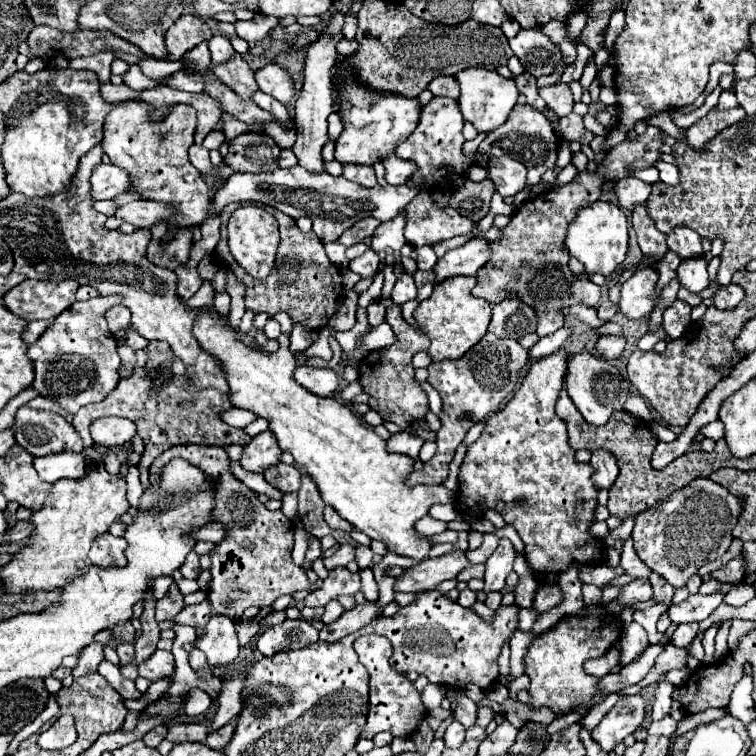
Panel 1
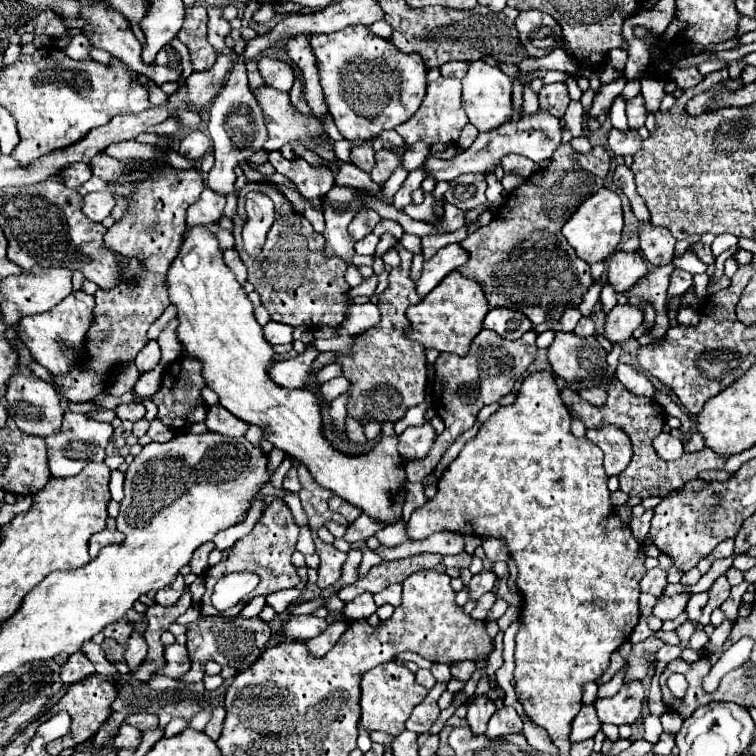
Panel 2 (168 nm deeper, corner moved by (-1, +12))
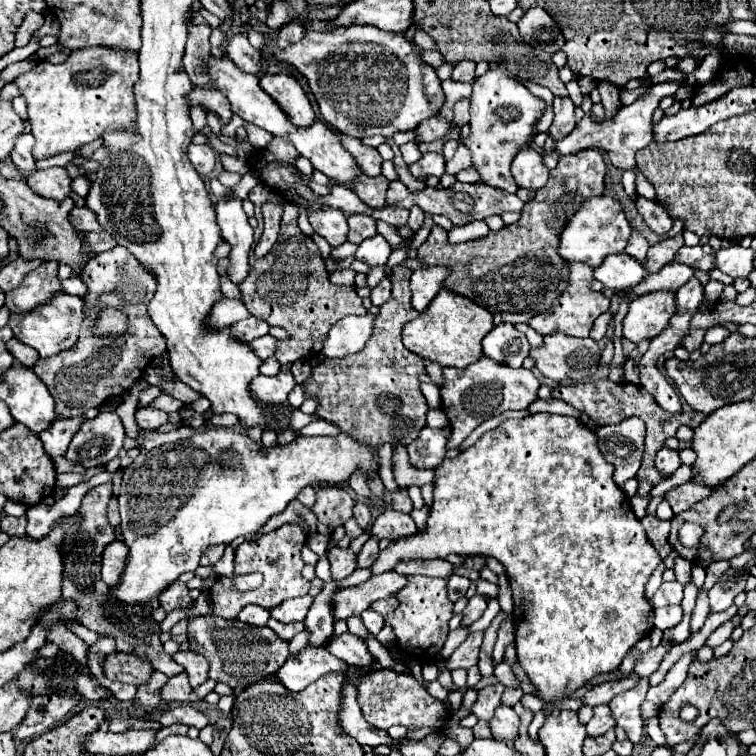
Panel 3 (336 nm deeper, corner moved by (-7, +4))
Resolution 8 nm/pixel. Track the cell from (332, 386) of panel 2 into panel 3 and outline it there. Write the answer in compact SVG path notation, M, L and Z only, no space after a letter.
M296 409L291 414L290 426L293 427L294 430L300 431L304 426L316 420L316 418L318 418L316 414L307 415L299 409Z

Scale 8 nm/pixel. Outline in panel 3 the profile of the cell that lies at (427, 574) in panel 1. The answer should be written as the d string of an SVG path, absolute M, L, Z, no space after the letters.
M384 572L380 576L372 576L370 580L344 588L336 592L334 596L334 618L336 620L346 620L350 616L360 616L366 608L370 608L372 602L380 598L390 598L396 596L400 588L408 582L408 576L398 574L398 572Z

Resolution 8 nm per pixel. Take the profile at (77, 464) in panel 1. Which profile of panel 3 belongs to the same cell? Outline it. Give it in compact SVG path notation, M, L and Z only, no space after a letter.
M114 412L86 420L74 434L64 458L84 468L108 464L124 444L124 426Z

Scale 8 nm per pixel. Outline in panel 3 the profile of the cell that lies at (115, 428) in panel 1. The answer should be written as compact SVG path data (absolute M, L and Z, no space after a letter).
M152 406L146 408L138 408L136 410L136 424L138 428L146 428L146 430L156 430L158 426L168 422L168 414L162 410L156 410Z

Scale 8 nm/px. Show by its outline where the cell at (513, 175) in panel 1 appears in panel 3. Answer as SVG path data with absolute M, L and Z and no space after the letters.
M532 148L518 152L512 160L512 176L520 188L538 190L548 182L548 174L550 170L544 166L542 156Z

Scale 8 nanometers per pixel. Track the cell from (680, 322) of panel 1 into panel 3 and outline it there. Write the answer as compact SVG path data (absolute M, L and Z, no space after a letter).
M712 326L712 328L708 328L708 334L704 336L704 342L708 342L708 344L718 344L720 340L724 340L724 336L728 336L730 332L726 330L726 328L722 328L722 326Z

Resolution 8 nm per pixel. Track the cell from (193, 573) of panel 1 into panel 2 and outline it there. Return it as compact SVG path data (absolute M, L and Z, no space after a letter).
M210 542L210 544L202 544L202 548L198 548L198 552L194 552L194 556L192 556L192 560L190 560L190 568L192 568L194 574L202 576L202 574L206 572L206 568L208 568L208 554L210 554L214 548L216 548L214 542Z

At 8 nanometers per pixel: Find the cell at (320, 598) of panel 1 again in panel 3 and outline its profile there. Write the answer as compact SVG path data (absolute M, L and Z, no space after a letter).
M339 547L329 549L327 558L330 560L330 572L332 572L332 580L340 582L346 576L350 576L357 568L356 554L348 549L347 551Z

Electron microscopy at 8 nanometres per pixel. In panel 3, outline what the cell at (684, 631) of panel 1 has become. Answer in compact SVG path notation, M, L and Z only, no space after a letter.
M728 568L724 572L724 576L720 576L720 580L712 586L712 590L708 590L710 612L722 612L722 610L726 610L732 604L734 596L744 590L746 576L748 576L746 570Z

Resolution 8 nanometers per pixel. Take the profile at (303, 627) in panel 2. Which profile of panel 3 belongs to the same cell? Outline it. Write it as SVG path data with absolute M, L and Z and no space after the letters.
M344 632L342 636L332 636L332 640L328 640L326 644L326 650L350 666L358 666L366 670L372 664L372 654L368 652L364 640L350 632Z

